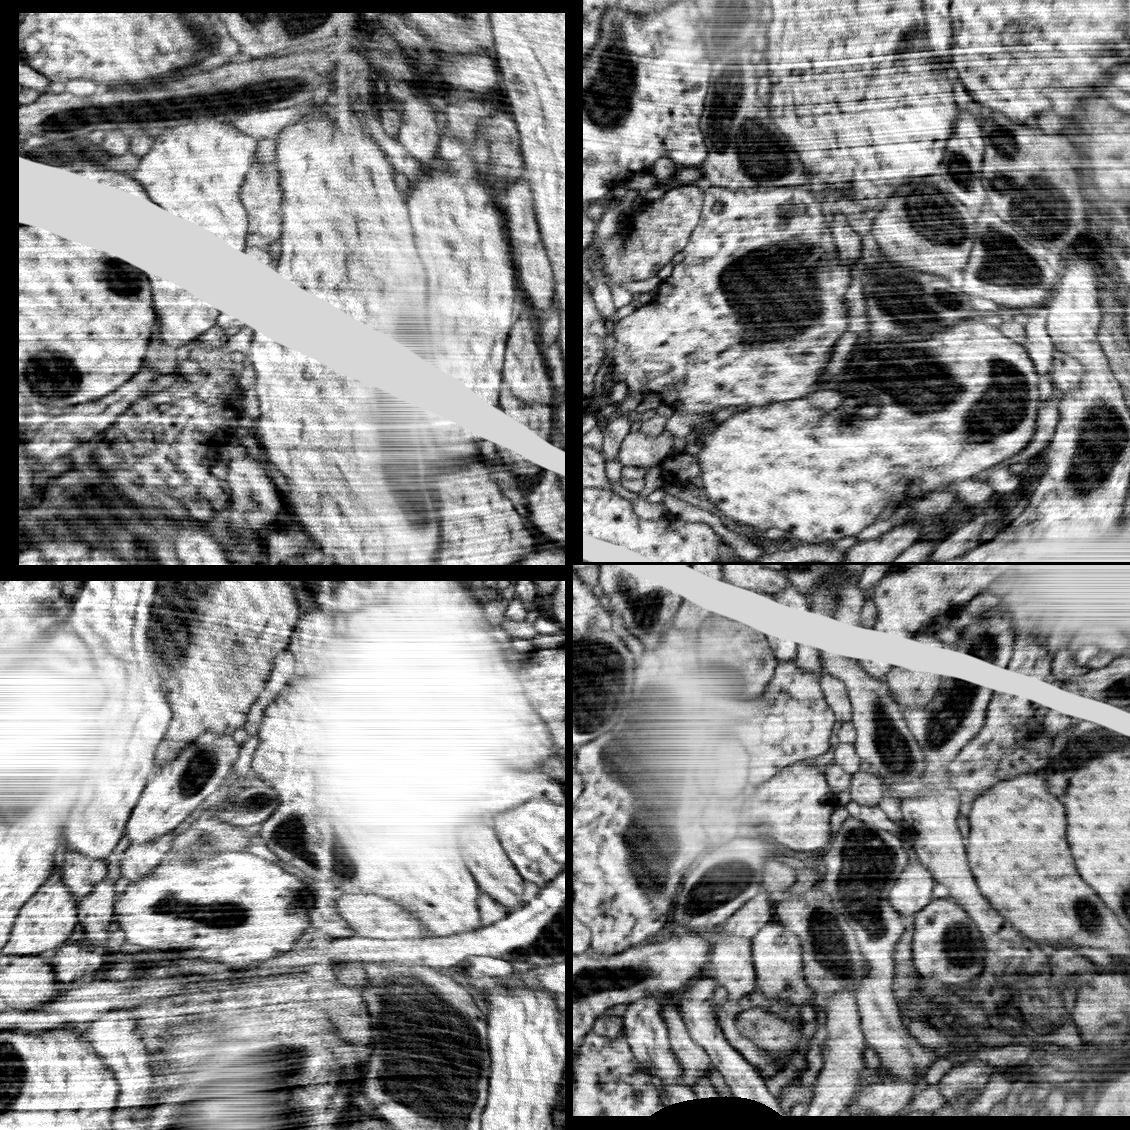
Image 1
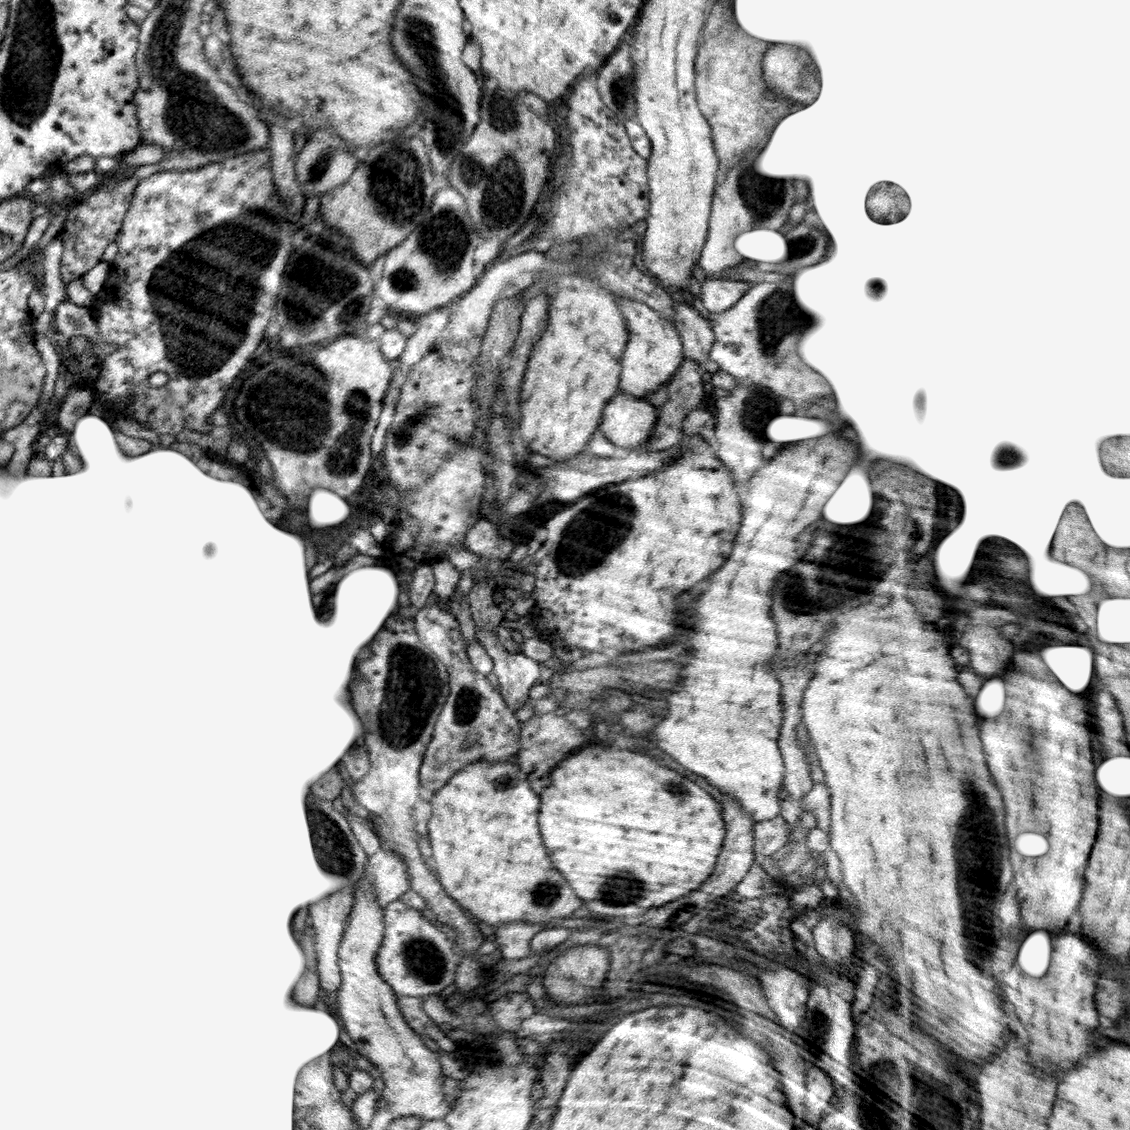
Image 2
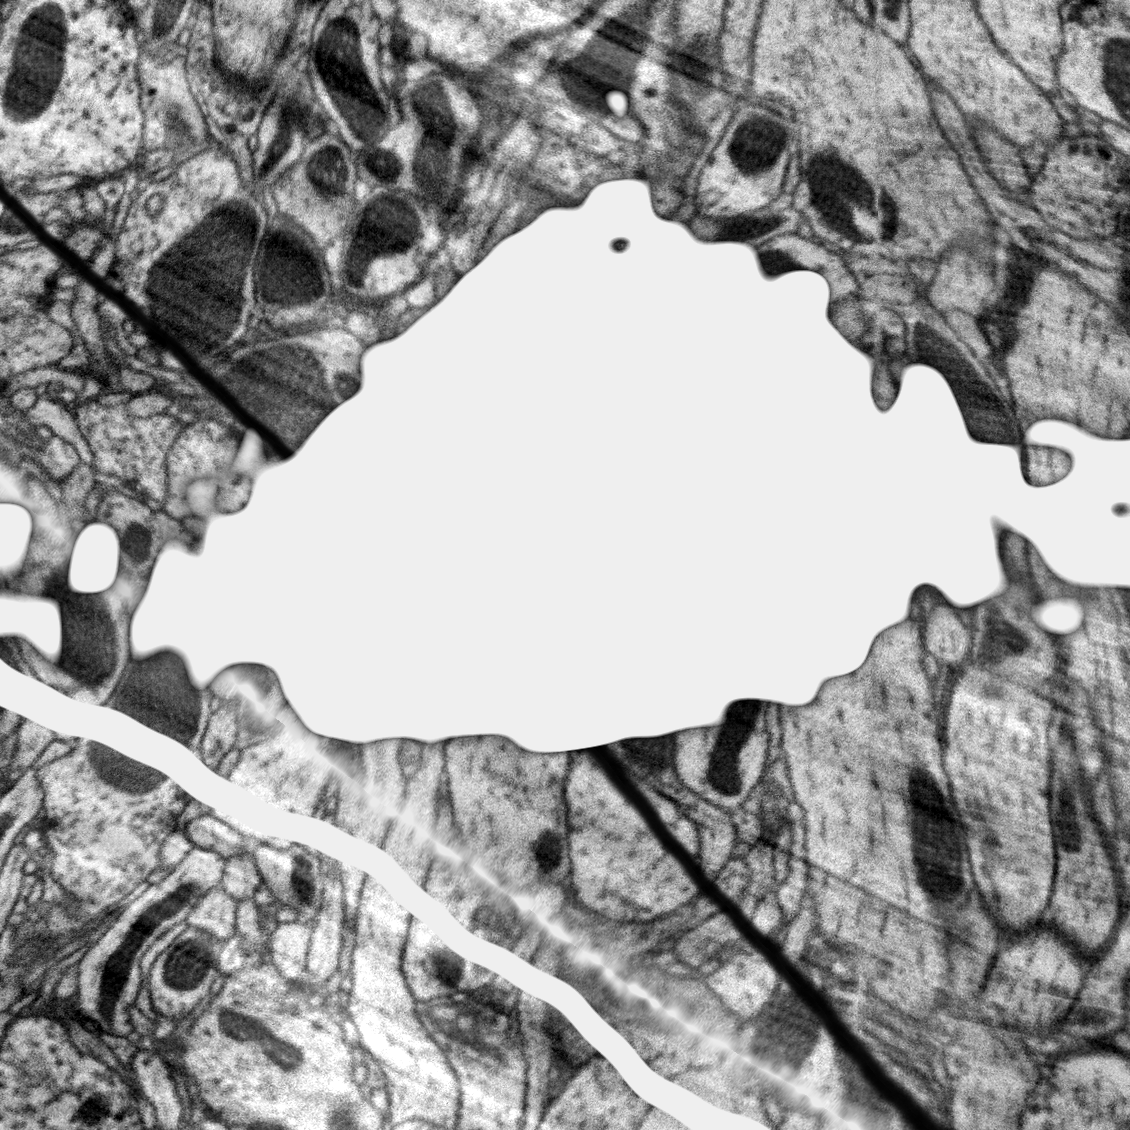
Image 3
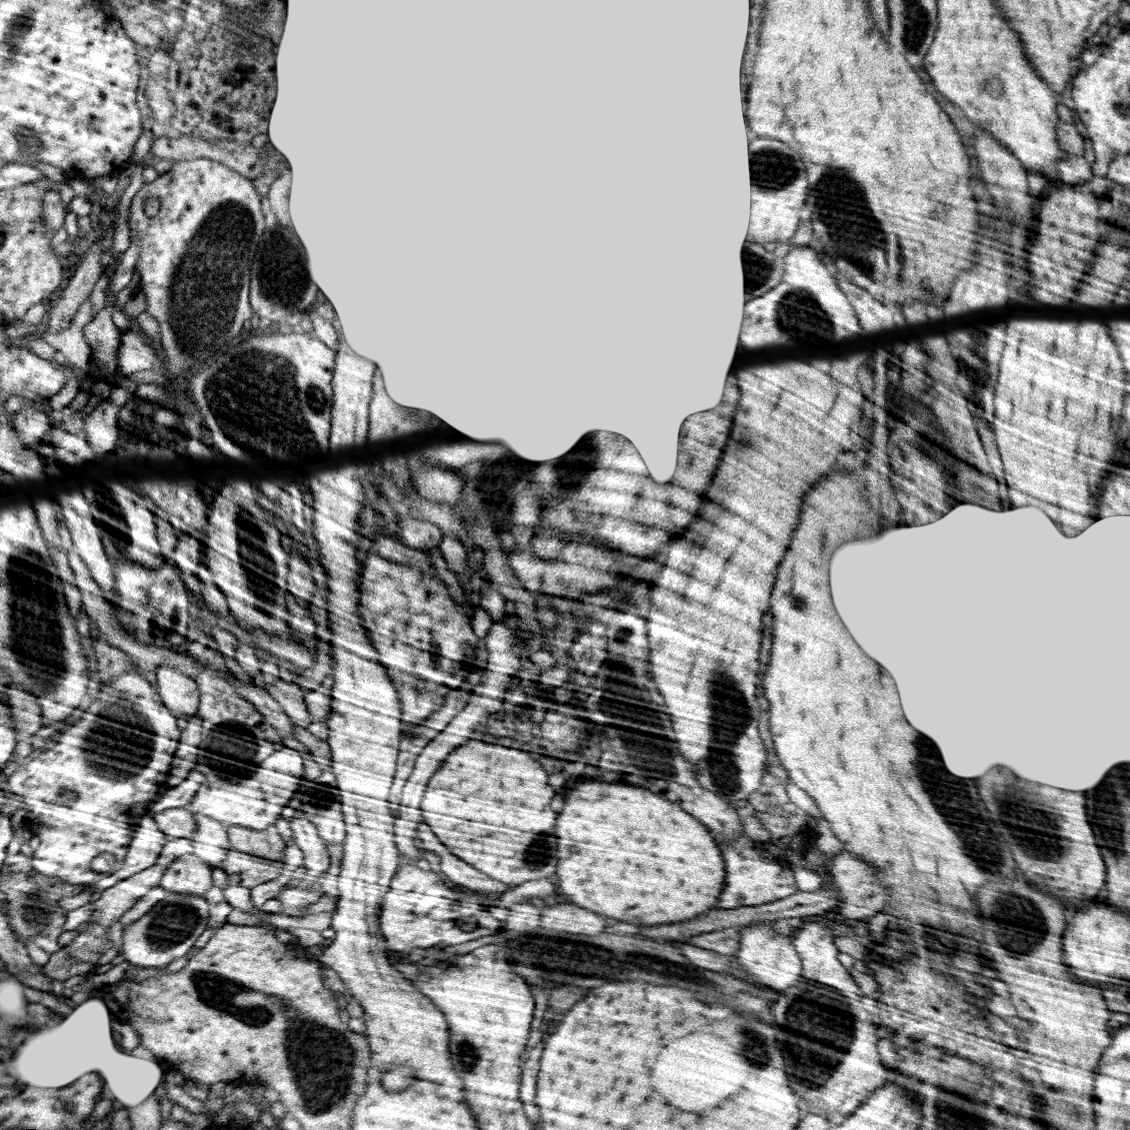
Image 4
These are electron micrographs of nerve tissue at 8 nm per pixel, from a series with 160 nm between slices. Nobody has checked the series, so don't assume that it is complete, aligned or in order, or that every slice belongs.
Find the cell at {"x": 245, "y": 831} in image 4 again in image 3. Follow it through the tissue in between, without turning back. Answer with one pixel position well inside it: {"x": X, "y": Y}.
{"x": 294, "y": 876}

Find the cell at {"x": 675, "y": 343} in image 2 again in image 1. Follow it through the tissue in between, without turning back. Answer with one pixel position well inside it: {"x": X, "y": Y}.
{"x": 45, "y": 920}

